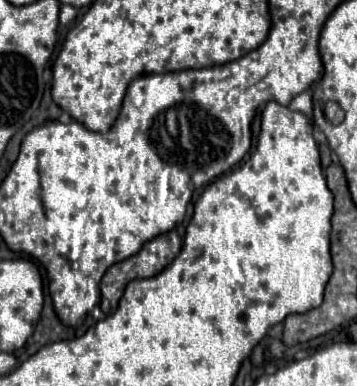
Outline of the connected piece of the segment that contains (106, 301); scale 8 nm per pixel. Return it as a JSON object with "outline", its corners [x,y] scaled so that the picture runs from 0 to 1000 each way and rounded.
{"outline":[[[482,596],[482,601],[448,606],[448,611],[426,617],[420,627],[409,627],[409,637],[398,637],[398,648],[392,648],[387,658],[353,668],[353,674],[342,674],[342,679],[331,679],[331,684],[319,684],[319,689],[308,689],[308,694],[297,699],[286,731],[280,731],[280,762],[286,762],[286,772],[280,772],[280,798],[286,798],[286,808],[291,808],[291,813],[314,813],[314,808],[331,798],[331,777],[342,772],[342,756],[347,756],[347,746],[353,746],[353,736],[359,736],[364,725],[375,725],[375,720],[420,720],[420,715],[454,705],[454,699],[499,663],[504,642],[510,642],[510,622],[504,622],[504,611]]]}

